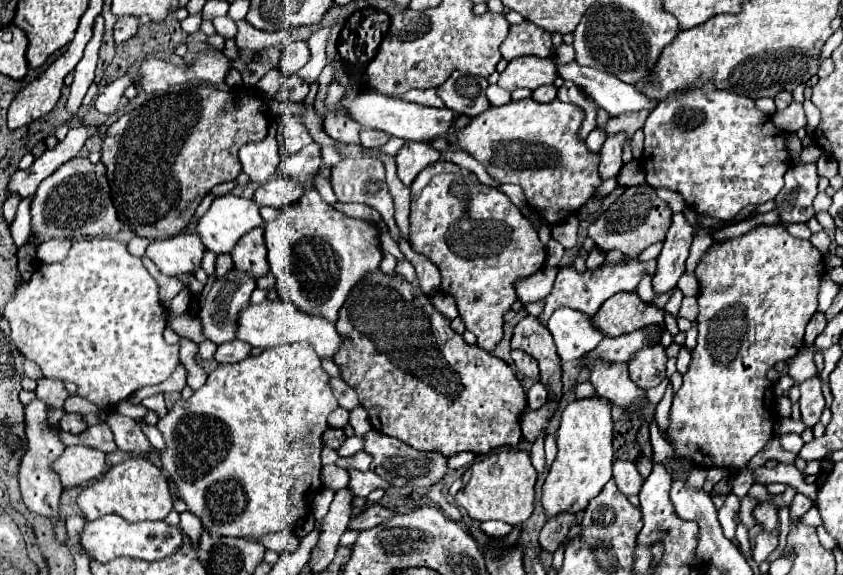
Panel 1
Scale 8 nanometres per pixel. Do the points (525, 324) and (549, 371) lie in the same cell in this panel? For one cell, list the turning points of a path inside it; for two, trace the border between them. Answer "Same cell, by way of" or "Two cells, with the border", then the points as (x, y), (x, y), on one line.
Same cell, by way of (545, 336), (554, 364)

